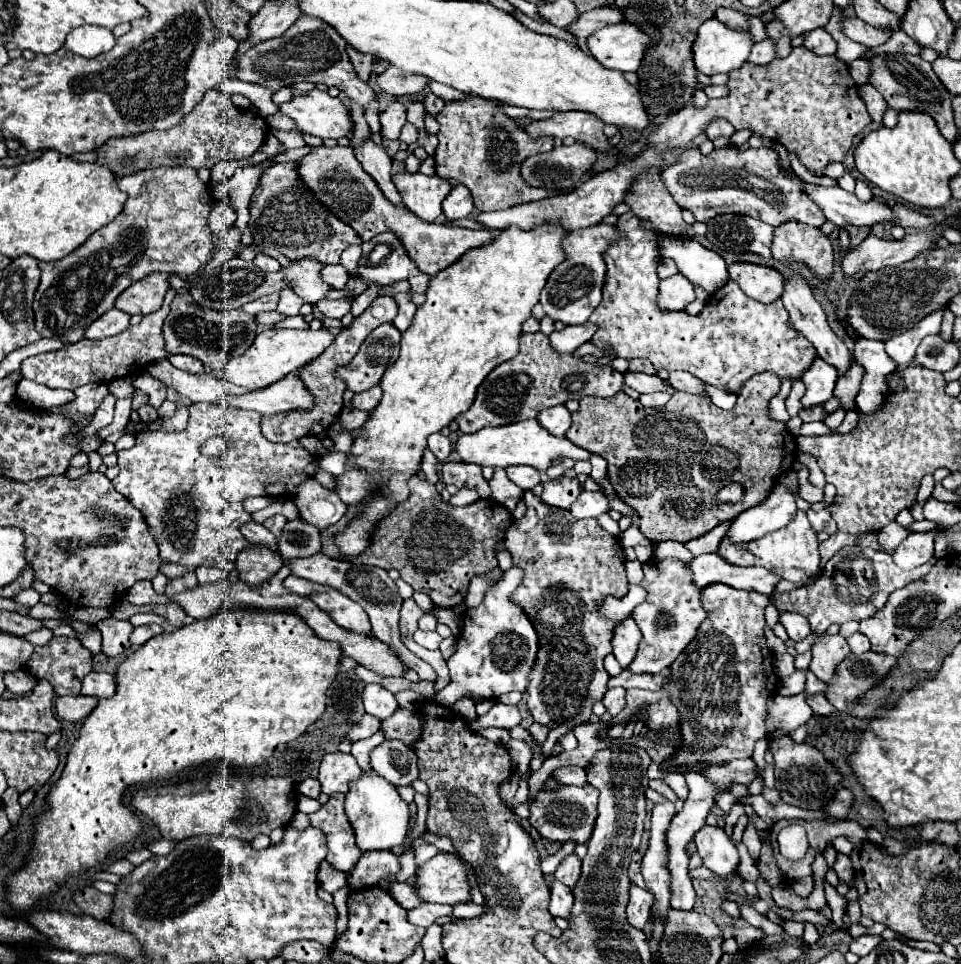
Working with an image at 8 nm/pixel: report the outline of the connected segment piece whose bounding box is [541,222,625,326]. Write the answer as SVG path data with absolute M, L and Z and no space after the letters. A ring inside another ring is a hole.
M599 222L595 226L573 230L563 240L567 258L551 272L545 288L541 290L541 306L545 308L549 318L561 320L563 324L569 324L569 326L577 326L589 320L591 312L601 302L601 290L605 284L607 266L605 266L603 254L605 250L609 250L609 244L621 238L625 238L625 234L621 234L621 230L615 224Z

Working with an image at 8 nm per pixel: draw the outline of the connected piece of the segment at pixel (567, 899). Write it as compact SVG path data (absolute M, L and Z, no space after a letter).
M553 882L551 884L551 902L549 902L549 912L553 916L559 916L559 918L569 918L571 914L571 908L573 908L573 894L571 890L561 884L561 882Z

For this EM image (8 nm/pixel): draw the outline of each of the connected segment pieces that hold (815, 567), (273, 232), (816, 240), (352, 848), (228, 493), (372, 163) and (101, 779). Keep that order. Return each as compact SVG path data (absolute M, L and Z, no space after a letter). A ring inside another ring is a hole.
M799 510L795 520L789 522L785 528L775 530L755 542L747 542L747 544L741 544L735 548L735 544L731 544L727 538L723 538L721 546L719 546L719 554L735 566L763 566L769 572L773 572L777 578L785 578L785 580L797 582L797 584L801 584L801 582L811 584L821 572L819 570L821 556L819 556L817 546L819 546L817 532L811 528L807 514L803 510Z
M295 162L277 164L265 168L249 204L249 230L253 244L261 248L277 248L289 260L317 258L323 264L339 264L341 252L349 246L361 246L363 240L355 230L337 220L321 202L317 202L309 190L301 184Z
M787 222L773 232L771 246L775 260L801 260L819 278L829 278L833 272L833 246L821 228L805 226L803 222Z
M333 794L319 812L309 814L309 820L311 826L319 828L327 838L327 862L349 874L359 862L361 850L357 850L353 830L345 818L345 796Z
M197 402L189 406L189 424L181 432L149 430L137 434L137 444L129 450L119 450L119 476L113 480L117 492L121 492L141 514L153 534L159 556L163 562L173 562L181 566L217 566L223 572L235 568L235 558L249 542L241 534L241 526L251 520L251 514L245 510L243 500L253 496L267 498L291 498L299 492L299 486L307 480L313 480L321 456L311 454L301 446L301 442L275 444L261 434L261 418L253 410L237 410L221 404ZM213 436L223 436L227 440L227 450L221 456L201 454L205 440Z
M367 140L363 144L363 148L355 150L355 158L361 162L363 170L377 182L377 186L381 188L385 198L389 202L393 202L395 206L405 208L405 204L401 202L401 194L391 180L391 158L385 152L385 148L375 144L373 140Z
M225 608L219 614L205 618L205 620L193 620L191 624L185 624L173 632L163 632L161 636L151 638L139 650L129 654L119 664L119 670L115 676L115 680L117 680L115 696L109 700L99 700L97 710L93 710L85 718L81 734L67 754L67 764L63 768L63 774L51 786L51 790L45 798L47 808L39 816L33 818L33 842L31 842L29 856L25 858L25 864L7 878L7 902L9 902L9 906L17 912L27 912L27 910L35 908L39 900L47 898L49 894L55 894L63 882L71 880L77 874L83 874L89 868L99 866L113 852L119 852L123 846L131 844L143 832L143 822L125 804L125 794L131 786L141 786L141 784L157 782L157 780L169 780L169 778L175 778L177 774L181 774L189 768L197 768L197 766L203 766L207 762L211 766L225 763L231 764L235 768L253 768L253 766L263 764L279 744L291 742L297 736L301 736L325 712L325 698L327 698L325 694L327 694L329 684L333 682L333 678L339 672L339 668L337 668L339 658L341 658L339 644L319 640L315 636L315 632L297 616L291 616L291 614L259 614L259 612L251 612L251 610L231 610L231 608Z

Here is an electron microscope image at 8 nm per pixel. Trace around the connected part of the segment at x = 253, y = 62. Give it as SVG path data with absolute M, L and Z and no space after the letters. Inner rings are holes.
M301 16L293 28L289 28L281 38L267 40L253 50L249 50L245 56L237 56L235 60L239 68L239 80L255 82L269 86L271 90L279 90L283 86L289 86L293 82L323 82L327 86L337 86L341 92L347 94L347 98L359 106L369 106L375 102L377 92L367 84L361 82L349 62L347 56L347 44L345 40L325 22L319 18Z

